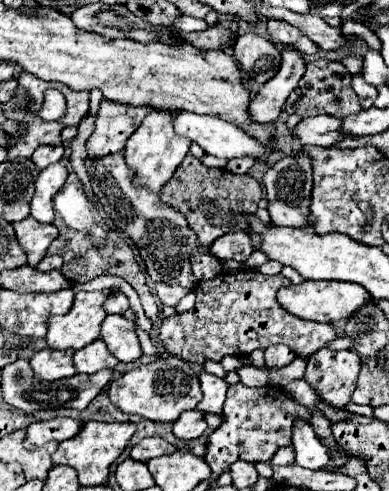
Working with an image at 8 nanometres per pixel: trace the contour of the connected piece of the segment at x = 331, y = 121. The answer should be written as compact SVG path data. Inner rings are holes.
M313 116L313 118L303 118L295 128L293 128L293 138L301 142L301 146L331 146L339 142L341 132L337 130L341 124L339 118L333 116Z

